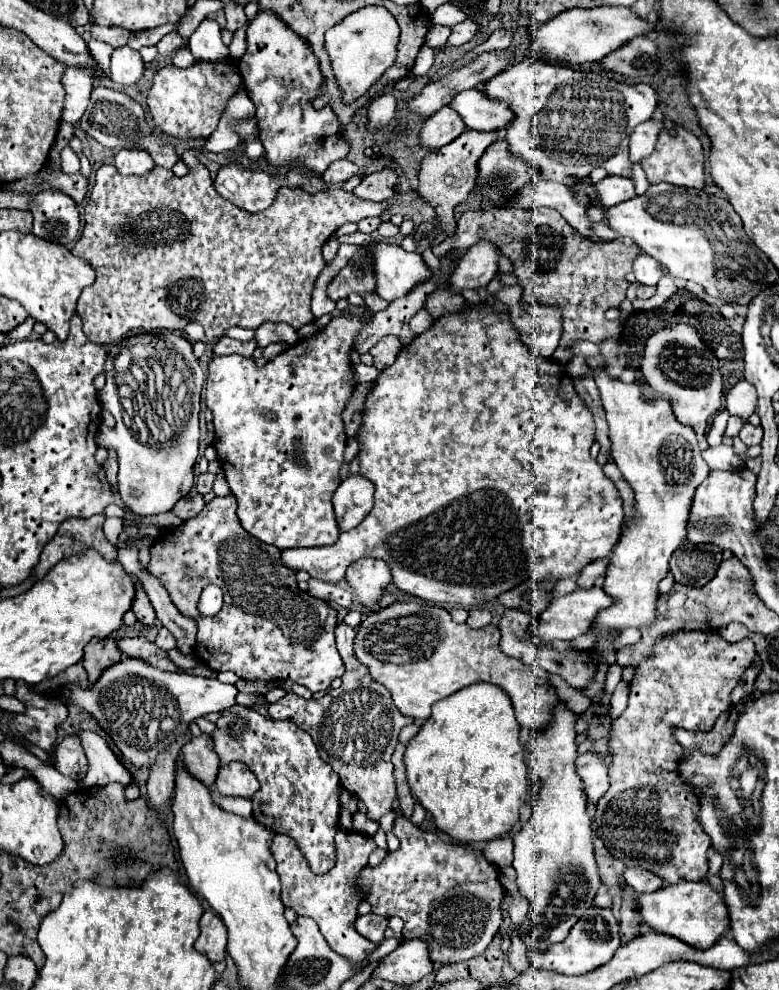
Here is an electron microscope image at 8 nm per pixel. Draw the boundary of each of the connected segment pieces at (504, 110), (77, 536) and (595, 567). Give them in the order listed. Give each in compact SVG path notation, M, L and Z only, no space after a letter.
M477 88L457 92L449 106L463 118L465 126L471 130L503 130L511 122L511 110L507 108L507 104L487 98Z
M105 514L91 518L69 518L67 522L63 522L55 538L43 548L41 560L33 570L33 578L41 580L61 560L67 560L69 556L83 556L89 548L95 548L105 560L115 562L117 550L105 538L103 522Z
M607 556L607 558L601 558L601 560L595 560L595 562L591 562L591 564L587 564L587 566L583 568L581 576L579 576L579 582L577 582L579 588L591 588L593 582L595 582L597 578L605 576L607 568L609 568L609 556Z

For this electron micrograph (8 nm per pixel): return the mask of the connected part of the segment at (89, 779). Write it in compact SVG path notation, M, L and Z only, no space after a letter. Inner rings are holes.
M79 730L77 738L81 740L81 746L89 760L89 772L83 780L79 780L81 788L105 786L111 782L121 782L127 786L133 782L127 768L119 762L119 758L111 752L107 742L99 734Z

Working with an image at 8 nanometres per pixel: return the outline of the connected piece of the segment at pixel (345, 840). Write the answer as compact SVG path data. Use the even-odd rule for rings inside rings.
M341 828L336 833L335 843L335 852L337 852L335 866L327 874L315 874L315 872L311 872L305 856L297 848L295 840L291 840L289 836L283 836L283 834L275 834L271 852L277 862L277 874L279 874L281 886L283 886L281 900L285 906L293 908L299 916L311 916L319 924L321 934L325 936L325 940L337 954L349 958L355 964L361 964L369 956L369 952L373 952L377 946L373 942L369 942L367 938L363 938L355 930L357 904L361 902L361 898L357 896L353 882L355 882L357 872L363 866L367 866L367 858L377 846L372 837Z

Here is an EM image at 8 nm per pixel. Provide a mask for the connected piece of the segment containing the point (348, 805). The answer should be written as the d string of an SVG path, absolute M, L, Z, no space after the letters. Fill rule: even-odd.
M343 790L343 792L339 796L339 799L341 807L349 810L352 813L352 815L354 815L358 811L358 798L350 794L347 790Z

